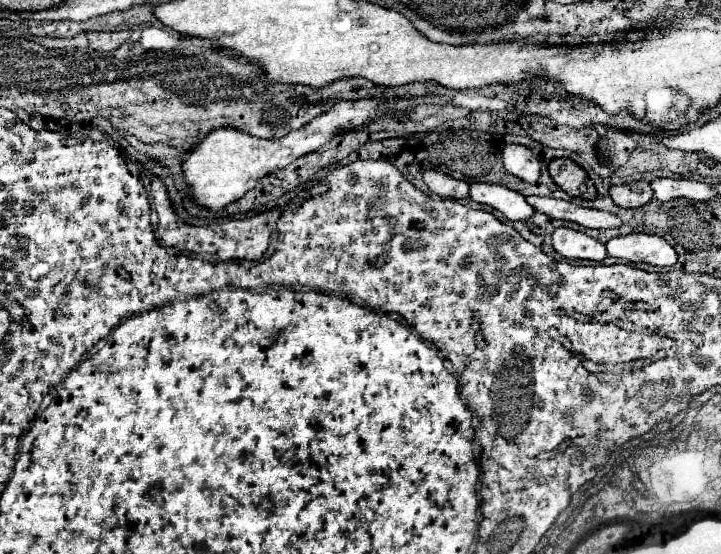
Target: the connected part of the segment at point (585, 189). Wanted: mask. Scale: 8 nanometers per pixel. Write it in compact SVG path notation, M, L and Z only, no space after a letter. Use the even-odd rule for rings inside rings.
M553 159L549 163L549 175L557 183L557 187L571 197L581 197L581 199L597 197L597 189L593 181L589 181L585 169L581 169L571 159Z

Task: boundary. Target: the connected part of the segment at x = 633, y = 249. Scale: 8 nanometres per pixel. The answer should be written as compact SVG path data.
M629 233L607 241L611 257L625 259L629 263L649 263L657 267L673 267L677 263L677 251L657 235Z

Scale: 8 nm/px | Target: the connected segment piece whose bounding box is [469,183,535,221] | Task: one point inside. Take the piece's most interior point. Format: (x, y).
(512, 205)

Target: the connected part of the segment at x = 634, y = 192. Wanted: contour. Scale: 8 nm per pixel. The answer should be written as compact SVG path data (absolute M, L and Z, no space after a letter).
M637 181L631 185L615 185L609 189L609 195L615 205L625 209L637 209L653 199L653 189L645 181Z

